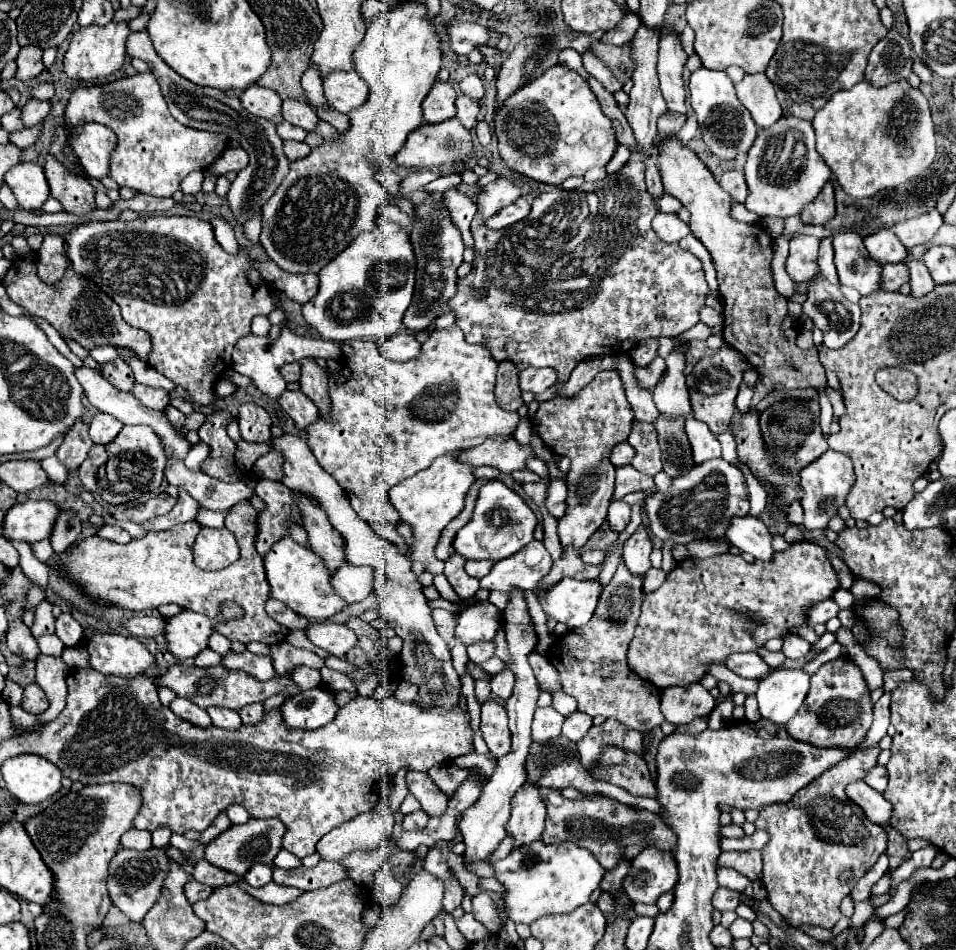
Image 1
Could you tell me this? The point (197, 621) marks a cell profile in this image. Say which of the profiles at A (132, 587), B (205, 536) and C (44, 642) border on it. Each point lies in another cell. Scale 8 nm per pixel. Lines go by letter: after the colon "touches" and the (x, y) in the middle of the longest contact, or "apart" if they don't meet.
A: touches (199, 613)
B: apart
C: apart

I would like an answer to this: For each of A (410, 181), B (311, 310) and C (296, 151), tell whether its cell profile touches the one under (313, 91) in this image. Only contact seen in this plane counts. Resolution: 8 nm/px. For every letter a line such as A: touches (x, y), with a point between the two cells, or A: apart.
A: apart
B: apart
C: apart

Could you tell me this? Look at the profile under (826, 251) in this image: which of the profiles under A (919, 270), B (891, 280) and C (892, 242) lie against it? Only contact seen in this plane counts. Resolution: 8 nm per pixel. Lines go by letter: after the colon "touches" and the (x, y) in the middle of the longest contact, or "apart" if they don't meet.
A: apart
B: apart
C: apart

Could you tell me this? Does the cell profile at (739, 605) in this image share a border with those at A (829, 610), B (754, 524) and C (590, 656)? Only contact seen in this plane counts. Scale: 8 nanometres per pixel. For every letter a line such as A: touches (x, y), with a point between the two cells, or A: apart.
A: touches (813, 604)
B: touches (765, 560)
C: touches (628, 647)

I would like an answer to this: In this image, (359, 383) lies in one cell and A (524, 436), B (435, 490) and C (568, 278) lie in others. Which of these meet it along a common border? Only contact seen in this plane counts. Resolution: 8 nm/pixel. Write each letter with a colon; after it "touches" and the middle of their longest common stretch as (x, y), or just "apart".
A: touches (517, 426)
B: touches (411, 476)
C: touches (476, 343)

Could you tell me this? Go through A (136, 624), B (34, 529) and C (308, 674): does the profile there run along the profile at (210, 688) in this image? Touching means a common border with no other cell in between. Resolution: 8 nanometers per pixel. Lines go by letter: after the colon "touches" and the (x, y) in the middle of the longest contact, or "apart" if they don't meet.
A: apart
B: apart
C: touches (295, 683)

